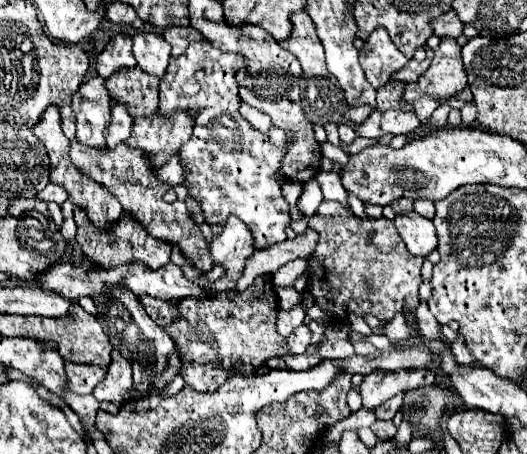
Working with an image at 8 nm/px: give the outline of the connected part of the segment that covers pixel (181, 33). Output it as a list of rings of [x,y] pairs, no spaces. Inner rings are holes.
[[[172,27],[164,31],[164,37],[172,45],[172,57],[178,57],[196,39],[196,31],[194,27]]]

